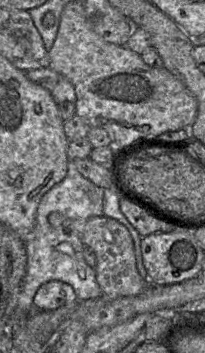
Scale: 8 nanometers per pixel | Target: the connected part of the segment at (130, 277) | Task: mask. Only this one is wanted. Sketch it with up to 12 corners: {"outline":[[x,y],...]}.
{"outline":[[69,220],[52,227],[76,230],[96,255],[102,298],[143,293],[150,282],[136,267],[134,242],[117,220]]}

